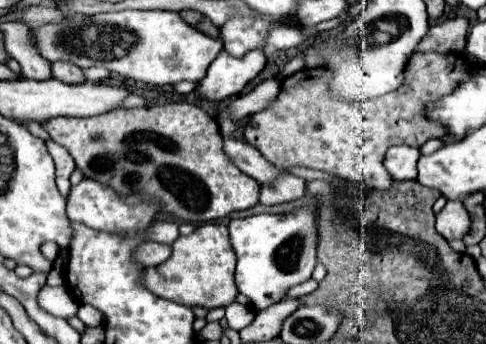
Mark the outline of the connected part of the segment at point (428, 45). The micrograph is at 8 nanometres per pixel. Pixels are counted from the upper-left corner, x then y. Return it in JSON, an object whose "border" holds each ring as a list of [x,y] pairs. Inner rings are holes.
{"border":[[[454,17],[442,25],[430,27],[430,31],[420,39],[416,51],[438,51],[438,53],[460,53],[466,47],[468,19]]]}

